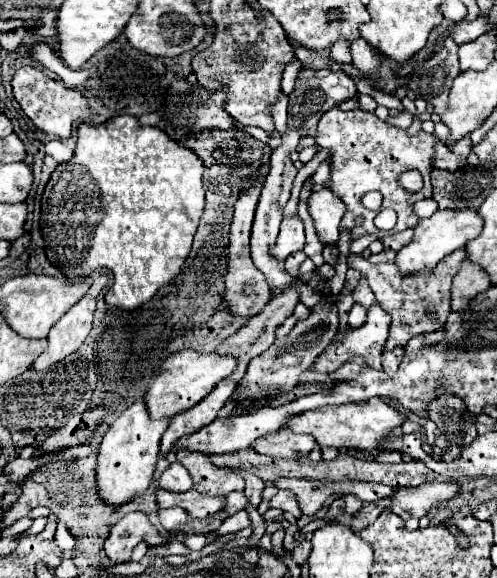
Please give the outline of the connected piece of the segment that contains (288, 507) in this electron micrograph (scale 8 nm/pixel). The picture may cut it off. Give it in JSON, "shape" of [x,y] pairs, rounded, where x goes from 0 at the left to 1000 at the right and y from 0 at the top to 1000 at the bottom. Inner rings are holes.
{"shape":[[[563,848],[547,865],[543,865],[543,879],[563,879],[571,886],[584,886],[592,896],[604,896],[608,886],[600,879],[600,865],[584,848]]]}

